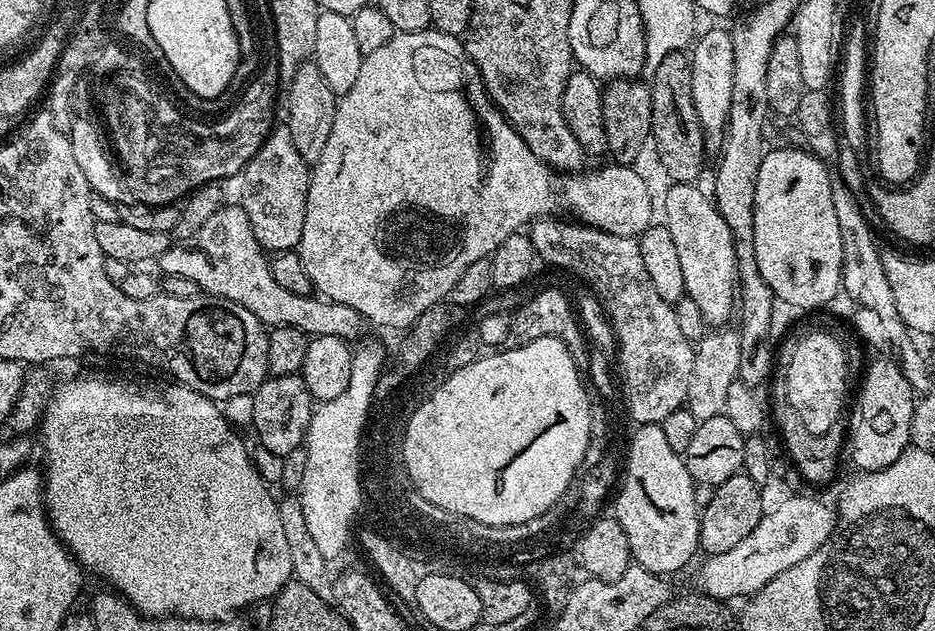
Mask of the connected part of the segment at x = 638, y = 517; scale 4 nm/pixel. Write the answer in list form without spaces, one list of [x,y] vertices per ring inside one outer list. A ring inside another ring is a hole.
[[[641,424],[635,430],[626,449],[614,518],[626,530],[633,561],[661,578],[668,578],[671,572],[682,571],[700,547],[698,488],[684,465],[683,455],[669,446],[659,424]]]

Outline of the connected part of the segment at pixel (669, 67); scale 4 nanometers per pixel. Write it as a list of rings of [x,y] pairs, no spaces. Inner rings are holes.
[[[671,52],[658,62],[651,73],[652,89],[652,134],[651,143],[656,143],[656,156],[664,167],[667,178],[673,184],[696,184],[704,172],[704,127],[698,122],[694,110],[694,94],[690,90],[691,59],[684,52]]]

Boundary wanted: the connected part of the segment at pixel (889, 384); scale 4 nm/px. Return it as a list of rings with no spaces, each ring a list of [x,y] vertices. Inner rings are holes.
[[[895,359],[876,360],[865,367],[862,379],[858,384],[858,391],[854,396],[854,403],[847,417],[846,456],[852,459],[852,464],[860,472],[877,472],[894,462],[913,443],[912,419],[916,409],[917,397],[910,382],[906,382],[906,374],[902,374],[899,363]]]

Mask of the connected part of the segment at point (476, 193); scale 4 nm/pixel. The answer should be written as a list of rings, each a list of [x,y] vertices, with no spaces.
[[[431,26],[421,32],[396,32],[390,38],[390,42],[386,42],[386,46],[367,53],[361,59],[354,86],[350,86],[350,90],[339,97],[334,114],[334,130],[330,130],[330,138],[326,138],[326,150],[322,150],[322,158],[315,161],[311,169],[306,218],[302,222],[302,238],[298,249],[300,264],[313,289],[323,299],[333,300],[335,304],[345,304],[358,310],[358,314],[364,317],[369,325],[410,329],[424,311],[451,297],[453,286],[458,282],[462,270],[470,266],[470,262],[489,259],[494,249],[502,242],[502,238],[506,238],[511,232],[521,231],[541,218],[548,218],[553,214],[567,214],[592,228],[633,238],[639,238],[653,223],[652,196],[648,193],[647,182],[635,172],[635,167],[608,162],[605,168],[596,168],[593,172],[581,170],[561,174],[549,164],[543,164],[526,146],[516,129],[496,110],[485,114],[483,132],[480,129],[480,120],[472,109],[472,100],[468,97],[468,76],[464,73],[464,67],[467,69],[469,64],[468,53],[464,51],[463,43],[455,36],[438,32]]]

